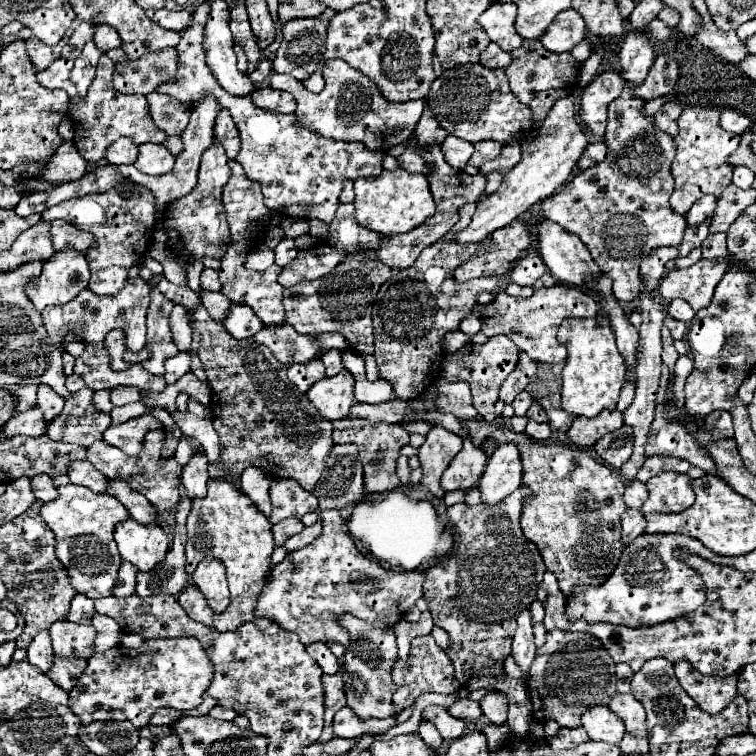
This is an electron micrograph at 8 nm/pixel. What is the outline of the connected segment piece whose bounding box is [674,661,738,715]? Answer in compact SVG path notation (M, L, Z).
M678 661L674 667L682 689L696 701L700 709L710 715L720 713L736 695L738 673L730 673L730 677L706 677L688 661Z

